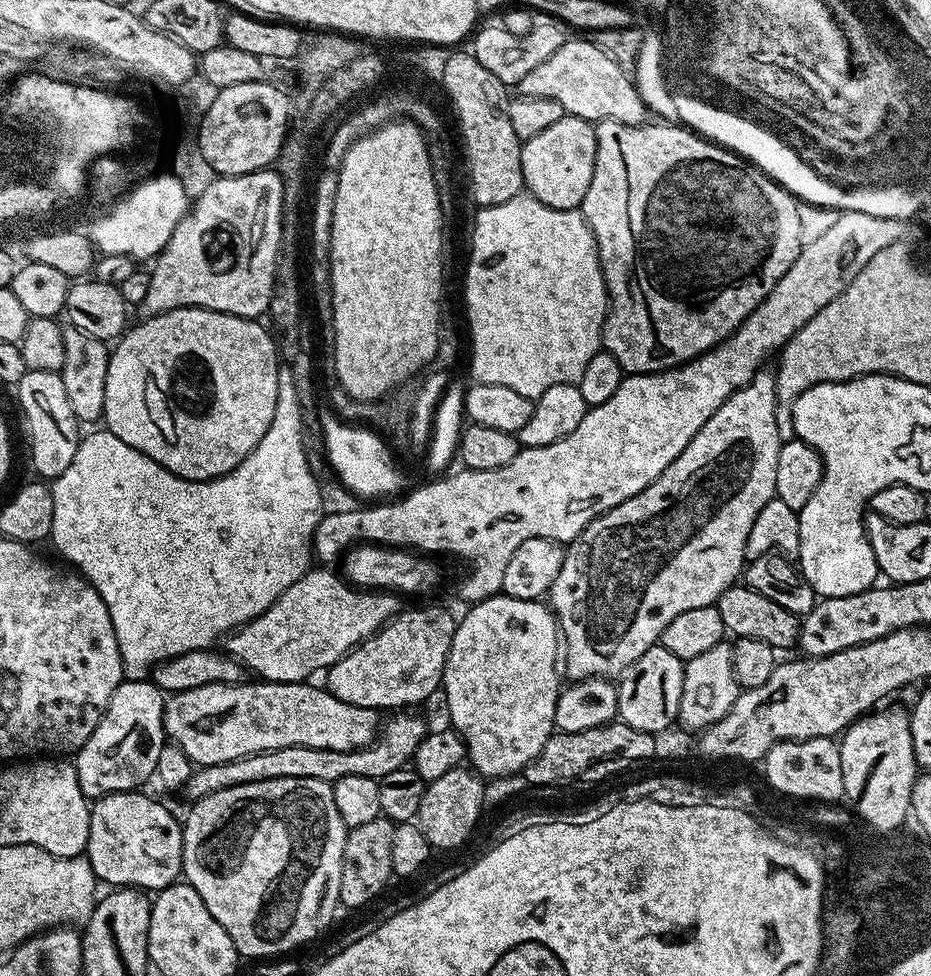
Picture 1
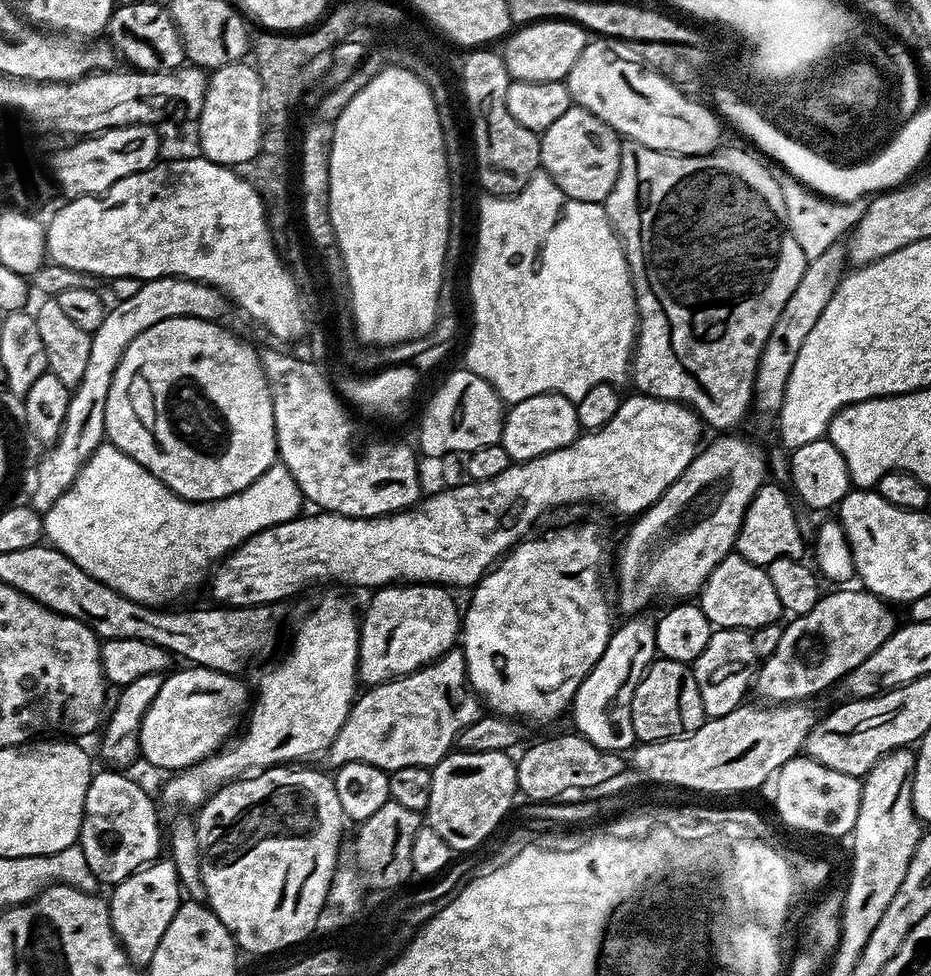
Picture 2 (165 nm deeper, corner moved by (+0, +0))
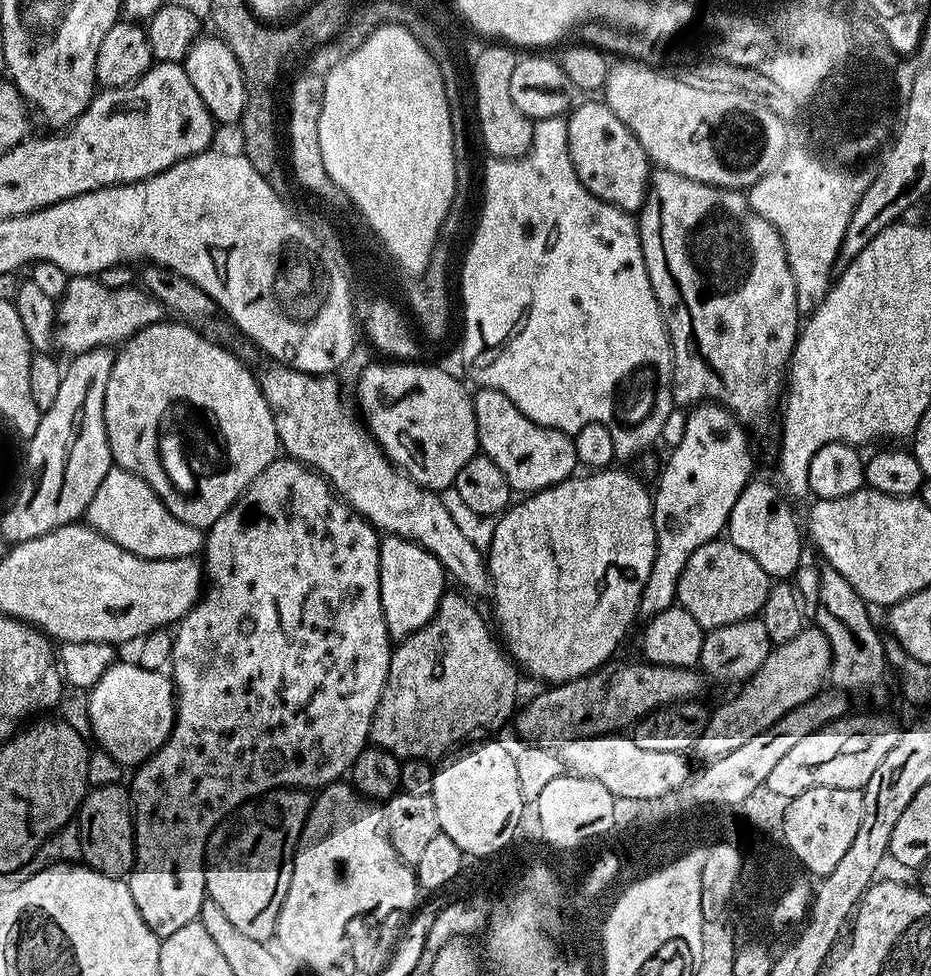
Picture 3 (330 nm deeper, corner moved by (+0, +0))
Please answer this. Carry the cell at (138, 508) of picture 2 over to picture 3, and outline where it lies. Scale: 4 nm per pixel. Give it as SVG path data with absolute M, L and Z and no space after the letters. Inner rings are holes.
M115 466L108 471L106 478L102 478L102 486L98 486L98 494L94 494L88 507L86 523L95 532L130 550L130 554L138 554L147 560L196 556L203 549L206 539L201 529L174 518L174 514L170 514L170 510L145 480L125 468Z

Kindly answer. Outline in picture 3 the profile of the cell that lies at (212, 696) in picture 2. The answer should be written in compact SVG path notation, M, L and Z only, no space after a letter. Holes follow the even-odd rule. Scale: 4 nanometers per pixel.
M117 662L108 673L87 693L88 720L92 723L92 732L100 739L99 747L108 752L121 766L139 766L149 760L164 743L172 732L176 722L176 689L172 677L167 671L146 670L138 663Z

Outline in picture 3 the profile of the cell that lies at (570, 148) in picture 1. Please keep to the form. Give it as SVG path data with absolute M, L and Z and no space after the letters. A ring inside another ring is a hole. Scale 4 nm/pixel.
M596 98L585 100L588 101L585 104L577 103L566 116L570 162L582 186L586 186L590 194L623 212L639 213L640 207L644 205L644 197L648 194L648 156L638 138L634 138L634 134L608 109L607 104Z

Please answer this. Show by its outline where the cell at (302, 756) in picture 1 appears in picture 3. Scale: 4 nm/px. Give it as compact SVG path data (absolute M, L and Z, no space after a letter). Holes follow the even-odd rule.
M445 591L434 618L405 640L399 641L392 653L388 677L384 680L384 689L370 726L370 740L375 747L399 756L401 761L435 761L436 756L443 752L451 753L451 748L471 732L479 728L500 728L507 720L509 723L518 708L517 669L513 661L498 643L490 624L488 629L479 610L471 604L473 601L467 595L456 592Z

